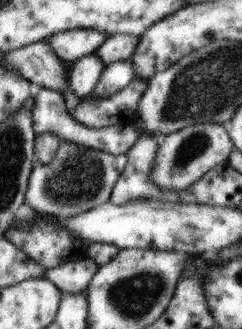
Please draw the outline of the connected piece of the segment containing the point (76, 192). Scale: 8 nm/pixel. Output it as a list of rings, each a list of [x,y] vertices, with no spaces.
[[[61,140],[59,150],[50,163],[43,164],[36,160],[28,184],[26,208],[61,219],[79,216],[105,204],[111,198],[116,180],[123,174],[127,159],[125,155],[112,155]]]

